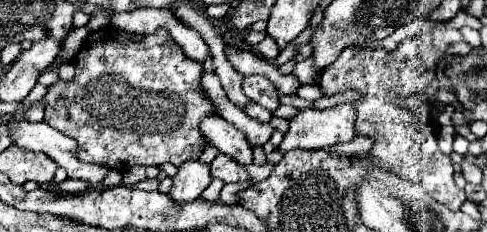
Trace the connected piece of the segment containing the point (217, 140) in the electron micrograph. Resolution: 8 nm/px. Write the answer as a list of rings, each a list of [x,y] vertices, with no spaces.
[[[221,116],[205,118],[201,122],[201,132],[209,140],[209,144],[213,144],[219,152],[227,154],[241,166],[253,164],[253,148],[247,142],[247,138],[243,136],[243,132],[239,132],[233,124],[229,124]]]

